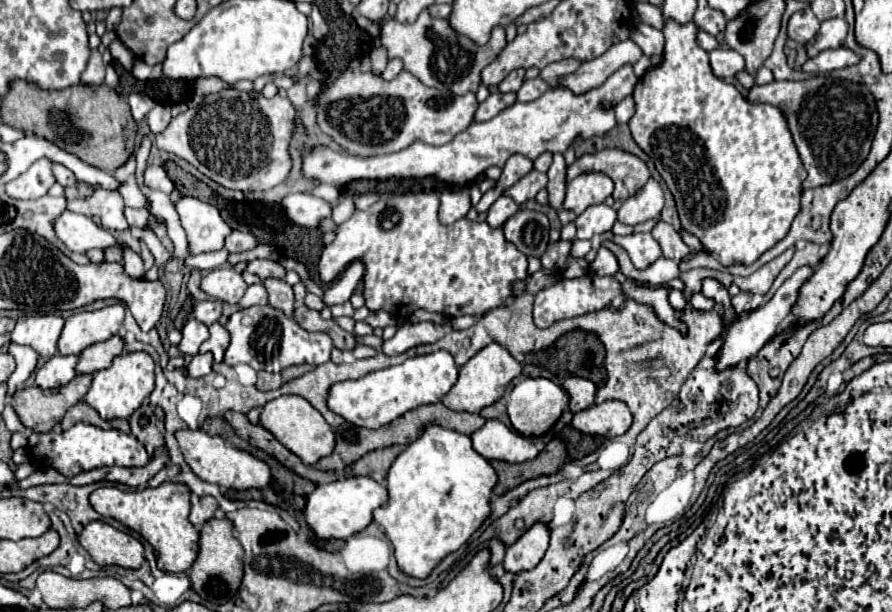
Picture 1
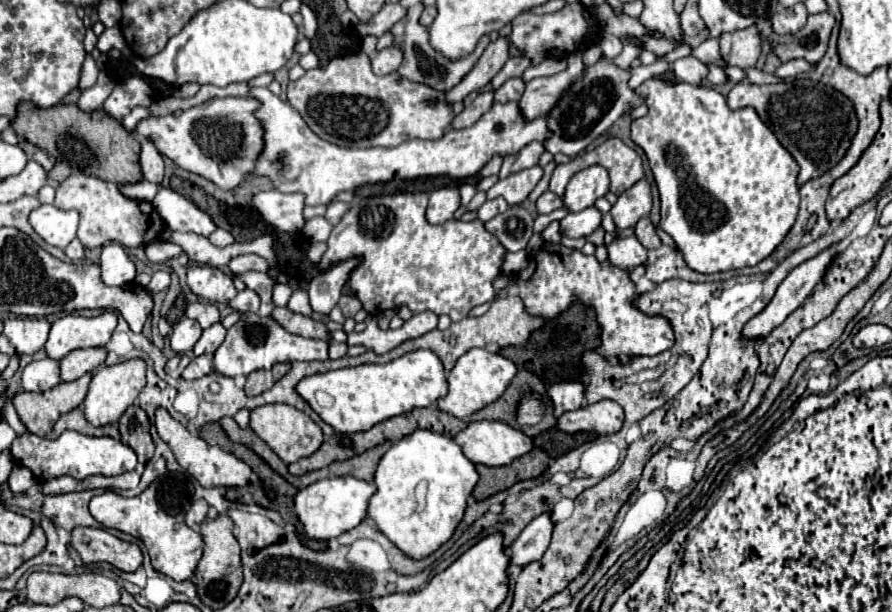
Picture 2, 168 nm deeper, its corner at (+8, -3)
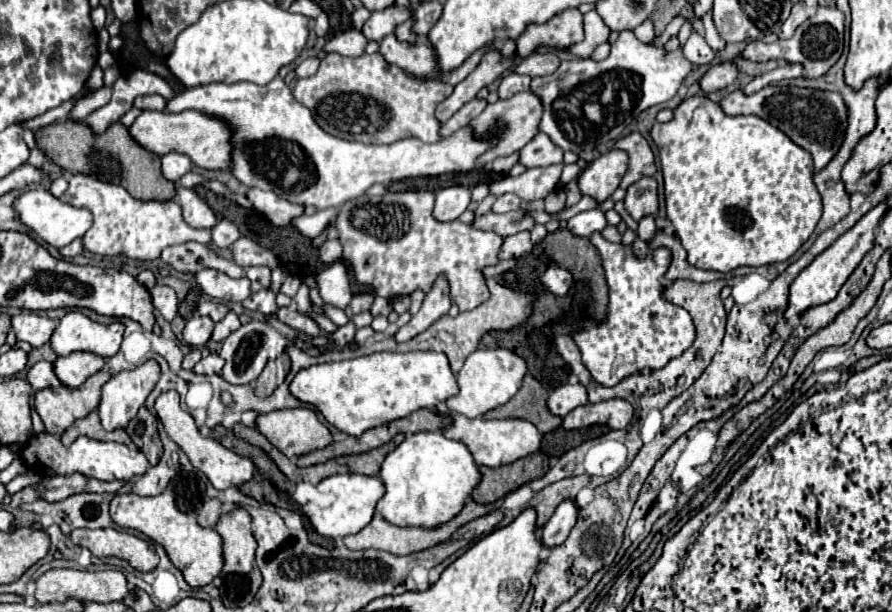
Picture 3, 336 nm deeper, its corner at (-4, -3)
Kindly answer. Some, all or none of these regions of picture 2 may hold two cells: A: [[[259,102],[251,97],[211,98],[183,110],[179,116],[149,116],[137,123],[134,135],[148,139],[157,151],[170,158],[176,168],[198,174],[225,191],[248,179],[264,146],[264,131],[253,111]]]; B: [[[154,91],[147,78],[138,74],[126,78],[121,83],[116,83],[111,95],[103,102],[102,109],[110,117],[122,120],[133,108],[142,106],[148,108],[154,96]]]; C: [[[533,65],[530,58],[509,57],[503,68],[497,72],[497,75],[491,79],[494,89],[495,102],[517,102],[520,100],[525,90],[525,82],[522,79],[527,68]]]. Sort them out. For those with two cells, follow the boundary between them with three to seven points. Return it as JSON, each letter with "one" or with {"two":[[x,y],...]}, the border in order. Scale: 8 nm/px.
{"A":"one","B":"one","C":{"two":[[521,78],[509,77],[494,89]]}}

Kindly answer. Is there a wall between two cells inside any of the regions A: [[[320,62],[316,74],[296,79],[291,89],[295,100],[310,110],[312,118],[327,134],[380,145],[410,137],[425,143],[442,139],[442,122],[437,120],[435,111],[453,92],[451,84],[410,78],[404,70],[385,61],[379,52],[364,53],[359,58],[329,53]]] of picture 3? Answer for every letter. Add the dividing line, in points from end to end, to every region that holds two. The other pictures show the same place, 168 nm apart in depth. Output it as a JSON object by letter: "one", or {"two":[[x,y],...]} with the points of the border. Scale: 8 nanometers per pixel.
{"A":"one"}

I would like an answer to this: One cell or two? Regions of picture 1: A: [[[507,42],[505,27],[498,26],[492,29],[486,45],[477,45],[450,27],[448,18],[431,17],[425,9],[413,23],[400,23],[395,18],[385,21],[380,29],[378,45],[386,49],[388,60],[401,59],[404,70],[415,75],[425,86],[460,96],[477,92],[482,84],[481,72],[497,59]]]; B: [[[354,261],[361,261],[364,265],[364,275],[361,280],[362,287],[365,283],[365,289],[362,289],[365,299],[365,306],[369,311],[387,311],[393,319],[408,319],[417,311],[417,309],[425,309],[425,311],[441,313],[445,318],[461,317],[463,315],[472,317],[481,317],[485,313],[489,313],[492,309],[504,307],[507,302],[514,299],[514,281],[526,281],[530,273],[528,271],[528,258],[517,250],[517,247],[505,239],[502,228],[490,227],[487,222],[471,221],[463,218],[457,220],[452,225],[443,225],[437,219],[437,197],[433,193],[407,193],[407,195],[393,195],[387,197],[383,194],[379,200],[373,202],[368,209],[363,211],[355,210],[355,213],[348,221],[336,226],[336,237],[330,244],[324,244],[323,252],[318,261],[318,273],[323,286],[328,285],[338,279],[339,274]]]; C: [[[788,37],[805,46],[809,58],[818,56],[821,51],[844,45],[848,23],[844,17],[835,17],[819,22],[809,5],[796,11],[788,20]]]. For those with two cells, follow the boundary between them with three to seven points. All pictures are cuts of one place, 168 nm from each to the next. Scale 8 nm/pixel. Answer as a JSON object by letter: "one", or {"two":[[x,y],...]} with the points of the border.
{"A":"one","B":"one","C":{"two":[[820,22],[816,34],[803,45]]}}

